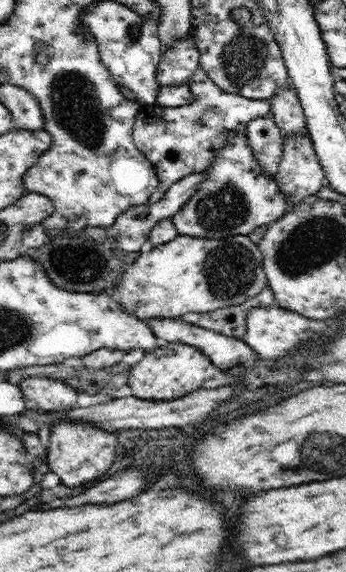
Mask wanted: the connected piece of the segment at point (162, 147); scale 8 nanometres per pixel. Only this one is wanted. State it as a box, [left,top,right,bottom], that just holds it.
[132,66,271,203]

